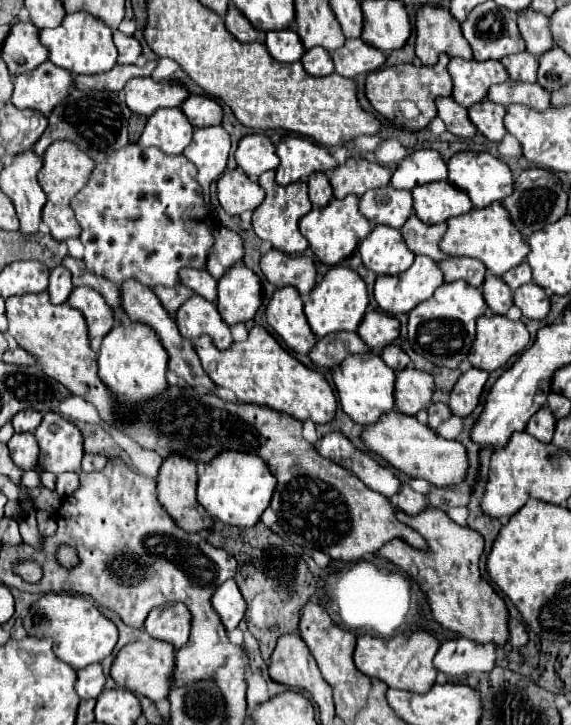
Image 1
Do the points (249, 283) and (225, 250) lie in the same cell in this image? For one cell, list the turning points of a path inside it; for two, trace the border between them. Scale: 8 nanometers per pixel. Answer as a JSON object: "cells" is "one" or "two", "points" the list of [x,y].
{"cells":"two","points":[[218,280],[233,265],[243,262]]}

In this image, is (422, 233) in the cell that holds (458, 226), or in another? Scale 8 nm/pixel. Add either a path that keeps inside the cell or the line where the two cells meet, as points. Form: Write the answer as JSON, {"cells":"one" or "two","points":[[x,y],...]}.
{"cells":"two","points":[[447,222],[447,232],[445,233],[445,235],[443,235],[443,238],[441,239],[439,245],[441,246],[441,249],[450,257]]}

